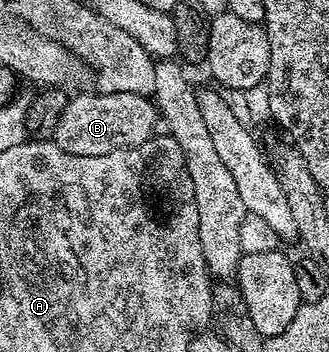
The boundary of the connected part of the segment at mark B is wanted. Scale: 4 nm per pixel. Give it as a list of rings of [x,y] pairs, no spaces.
[[[76,92],[71,95],[66,104],[66,112],[62,112],[62,120],[58,120],[56,146],[62,148],[62,152],[70,152],[70,156],[106,156],[115,150],[129,150],[135,146],[141,146],[153,137],[152,130],[158,126],[158,111],[156,103],[151,97],[134,92],[114,92],[113,94],[102,94],[91,92]]]

